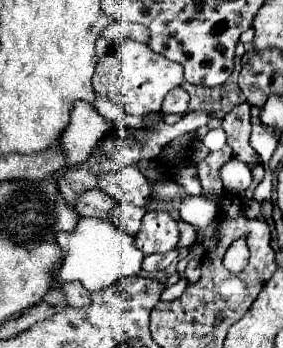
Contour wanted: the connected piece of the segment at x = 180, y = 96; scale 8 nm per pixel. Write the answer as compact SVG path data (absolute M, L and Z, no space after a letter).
M175 87L165 95L161 111L165 115L169 115L169 113L185 113L187 105L189 105L189 93L183 87Z

